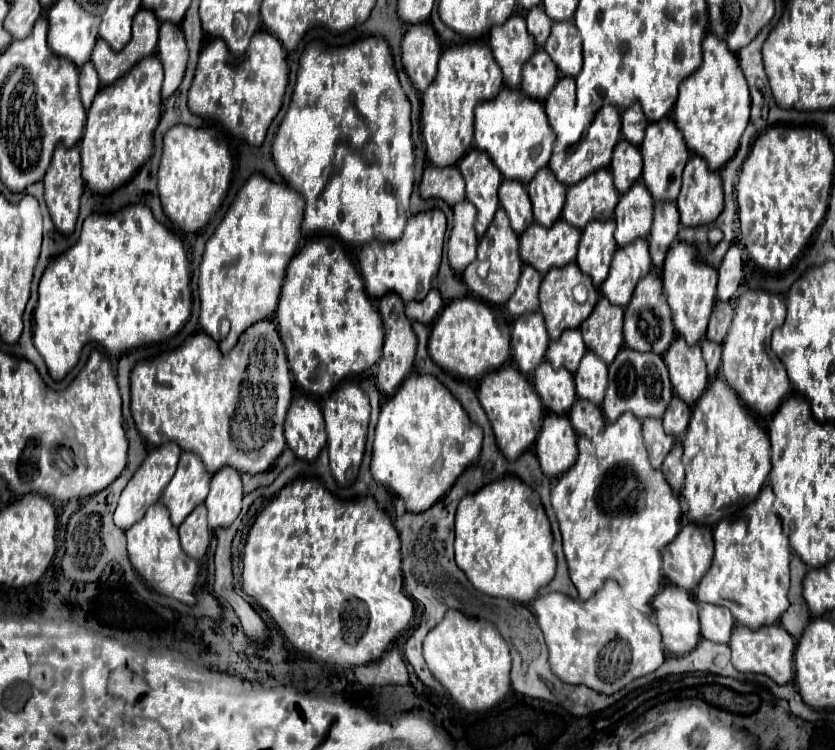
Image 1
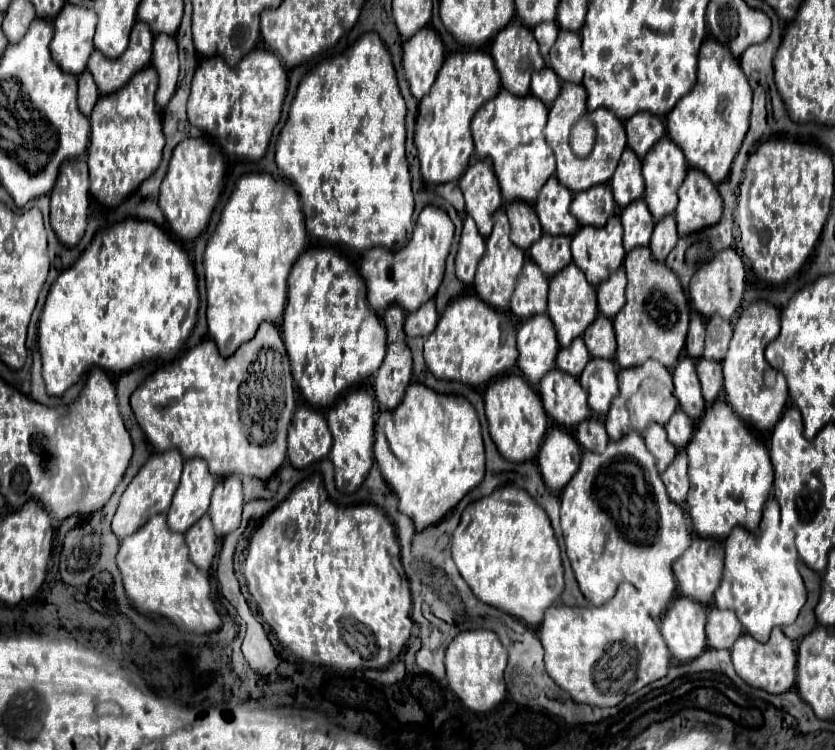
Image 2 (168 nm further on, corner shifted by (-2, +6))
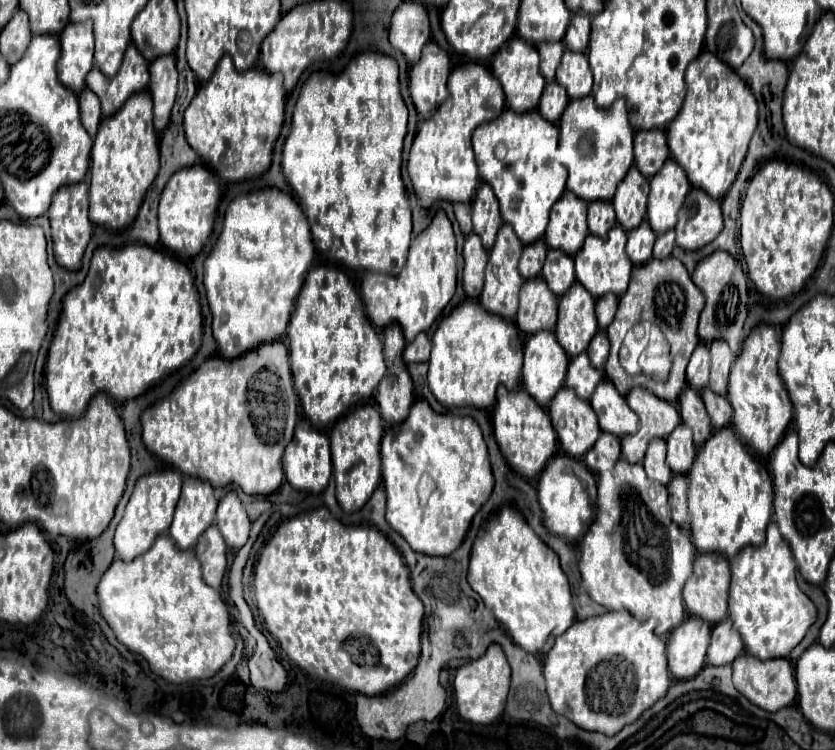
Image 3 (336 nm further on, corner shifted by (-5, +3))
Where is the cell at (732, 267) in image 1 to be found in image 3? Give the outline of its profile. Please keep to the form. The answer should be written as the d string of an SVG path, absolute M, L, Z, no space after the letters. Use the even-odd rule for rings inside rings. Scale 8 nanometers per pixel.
M716 251L710 257L704 257L692 275L692 281L696 287L702 289L706 297L706 305L700 313L700 327L698 335L700 341L710 343L712 339L724 339L734 355L740 355L742 341L744 341L744 321L748 315L746 301L748 301L748 285L746 285L746 275L742 267L728 255L726 251Z

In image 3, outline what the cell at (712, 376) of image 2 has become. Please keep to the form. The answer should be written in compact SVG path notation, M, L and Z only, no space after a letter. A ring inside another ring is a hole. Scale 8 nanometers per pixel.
M706 389L706 391L702 391L702 401L708 407L714 429L728 427L732 423L732 405L728 403L726 397L714 395L710 389Z

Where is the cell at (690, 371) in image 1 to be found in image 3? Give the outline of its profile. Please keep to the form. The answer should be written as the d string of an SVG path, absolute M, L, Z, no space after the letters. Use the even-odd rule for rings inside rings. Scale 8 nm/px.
M686 387L680 397L678 409L682 415L682 423L692 429L692 441L696 445L702 445L708 439L708 435L712 435L712 425L700 393L694 391L692 387Z

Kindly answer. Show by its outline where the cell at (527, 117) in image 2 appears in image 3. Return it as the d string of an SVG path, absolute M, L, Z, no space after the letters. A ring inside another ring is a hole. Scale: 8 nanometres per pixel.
M504 109L500 119L476 127L472 135L478 175L492 187L504 223L512 225L524 245L544 239L548 213L566 191L568 171L554 159L558 137L558 127L548 123L538 111L520 115L512 109Z

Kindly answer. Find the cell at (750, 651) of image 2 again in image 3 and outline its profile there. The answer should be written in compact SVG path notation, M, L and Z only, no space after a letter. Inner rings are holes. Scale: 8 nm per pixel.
M742 653L734 663L734 687L756 707L764 711L780 711L784 707L790 707L796 699L796 683L794 683L794 671L790 661L786 659L770 659L760 661L748 653Z

